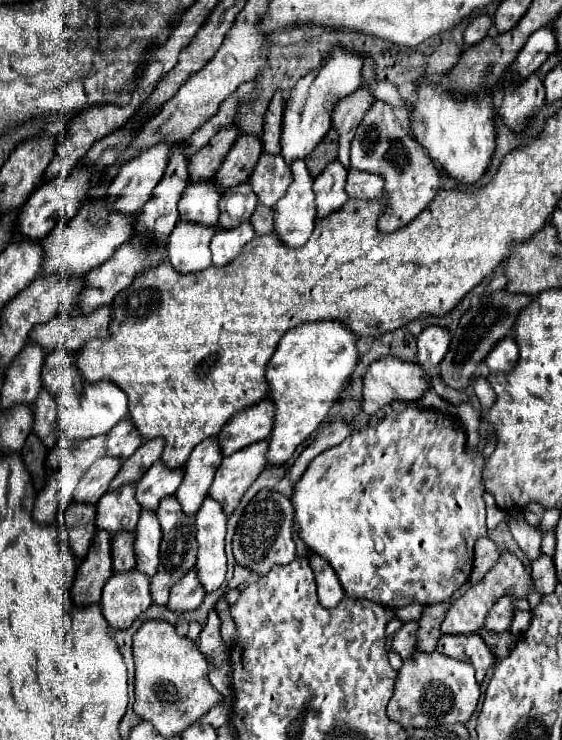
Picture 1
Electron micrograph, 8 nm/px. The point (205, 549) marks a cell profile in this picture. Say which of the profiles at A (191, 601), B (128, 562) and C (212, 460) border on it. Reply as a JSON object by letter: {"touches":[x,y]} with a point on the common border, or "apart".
{"A":{"touches":[199,581]},"B":"apart","C":{"touches":[201,505]}}

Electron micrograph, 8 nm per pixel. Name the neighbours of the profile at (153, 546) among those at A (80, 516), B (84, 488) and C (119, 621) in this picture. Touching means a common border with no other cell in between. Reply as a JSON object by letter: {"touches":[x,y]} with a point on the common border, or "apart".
{"A":"apart","B":"apart","C":{"touches":[142,572]}}

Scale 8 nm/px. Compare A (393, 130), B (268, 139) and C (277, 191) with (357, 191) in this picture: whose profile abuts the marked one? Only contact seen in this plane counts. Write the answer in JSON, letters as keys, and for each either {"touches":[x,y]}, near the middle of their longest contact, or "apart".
{"A":{"touches":[374,173]},"B":"apart","C":"apart"}

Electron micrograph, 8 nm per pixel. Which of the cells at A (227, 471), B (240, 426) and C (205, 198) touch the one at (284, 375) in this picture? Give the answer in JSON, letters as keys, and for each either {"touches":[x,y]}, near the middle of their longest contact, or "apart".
{"A":{"touches":[266,452]},"B":{"touches":[273,416]},"C":"apart"}

